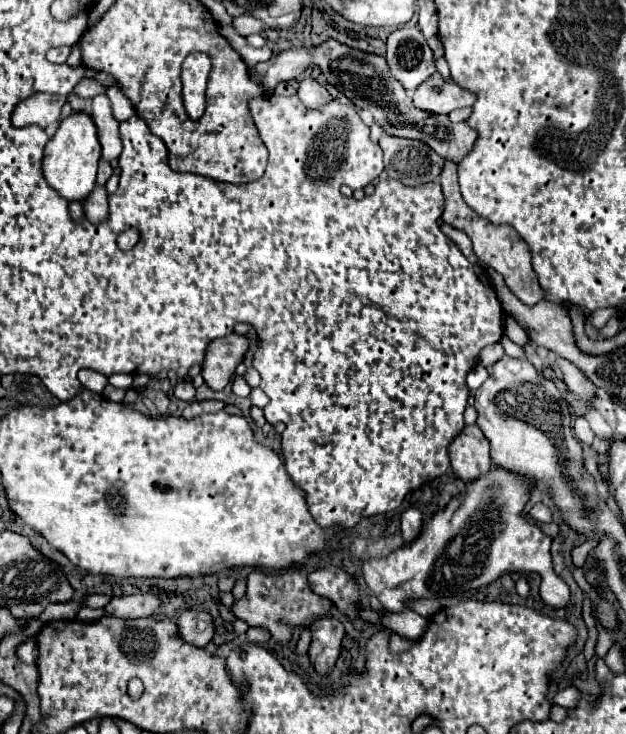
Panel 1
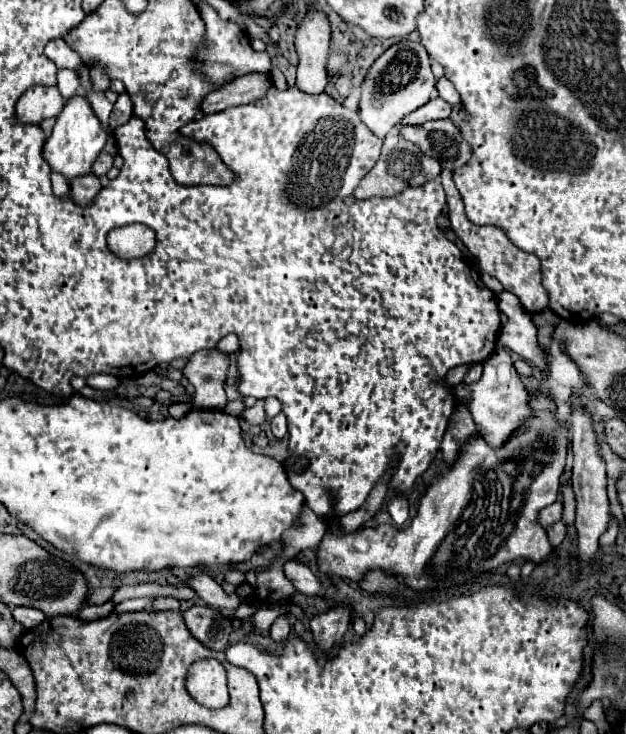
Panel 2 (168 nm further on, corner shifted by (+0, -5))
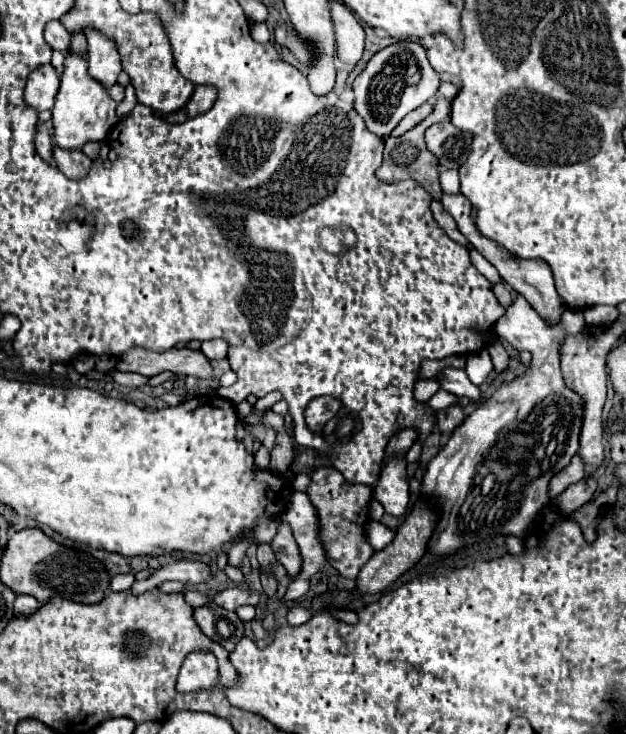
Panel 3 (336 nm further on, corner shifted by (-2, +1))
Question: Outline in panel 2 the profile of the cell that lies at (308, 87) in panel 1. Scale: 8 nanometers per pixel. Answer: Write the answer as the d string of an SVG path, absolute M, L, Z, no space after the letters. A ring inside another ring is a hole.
M307 11L307 17L297 29L295 47L299 53L297 87L305 93L321 93L327 85L325 61L329 55L331 29L321 11Z

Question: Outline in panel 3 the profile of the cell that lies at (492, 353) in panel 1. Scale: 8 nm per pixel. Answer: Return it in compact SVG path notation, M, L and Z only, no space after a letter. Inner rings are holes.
M425 379L417 383L417 389L413 389L413 397L417 397L417 401L429 401L431 395L435 395L439 391L439 383L435 379Z

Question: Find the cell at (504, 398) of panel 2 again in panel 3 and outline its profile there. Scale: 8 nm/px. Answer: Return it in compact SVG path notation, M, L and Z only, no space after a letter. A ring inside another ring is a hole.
M445 367L441 373L441 389L457 395L457 397L467 397L475 403L481 401L481 391L477 385L473 385L467 379L467 373L463 369L453 369L453 367Z

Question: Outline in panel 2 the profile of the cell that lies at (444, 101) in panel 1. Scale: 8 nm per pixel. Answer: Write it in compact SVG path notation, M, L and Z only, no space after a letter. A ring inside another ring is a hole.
M441 97L429 99L423 107L415 109L411 115L403 117L403 125L421 125L425 121L435 121L435 119L447 119L451 115L451 105L447 101L443 101Z

